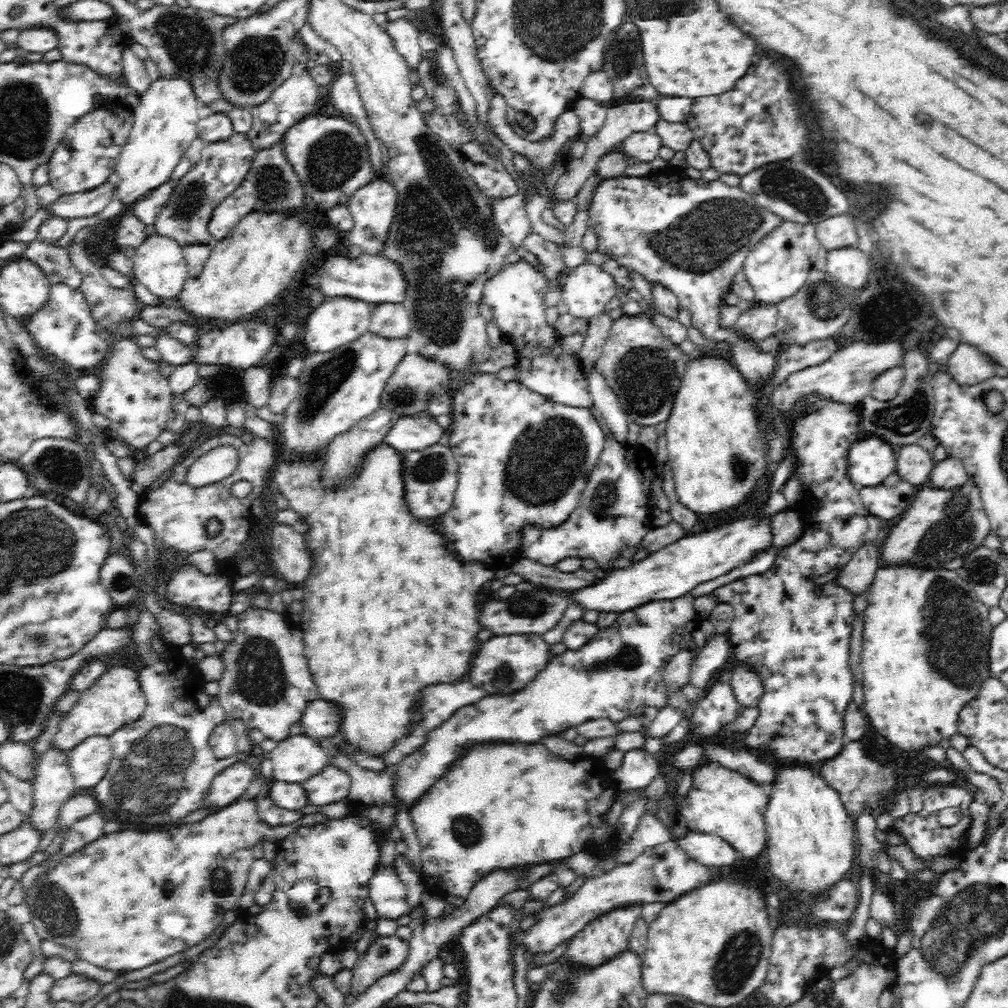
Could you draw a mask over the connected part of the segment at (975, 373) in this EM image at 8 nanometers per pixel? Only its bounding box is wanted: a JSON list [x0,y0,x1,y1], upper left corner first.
[946,344,996,385]

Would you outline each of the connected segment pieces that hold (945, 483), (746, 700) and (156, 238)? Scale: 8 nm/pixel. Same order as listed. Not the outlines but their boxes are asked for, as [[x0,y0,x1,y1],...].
[[929,456,969,491],[732,665,765,709],[133,233,188,303]]

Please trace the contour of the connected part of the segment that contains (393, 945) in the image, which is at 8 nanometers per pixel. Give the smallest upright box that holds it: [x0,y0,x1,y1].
[349,935,408,994]

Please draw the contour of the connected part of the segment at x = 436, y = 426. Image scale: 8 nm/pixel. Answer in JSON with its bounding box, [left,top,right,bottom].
[383,415,446,453]

